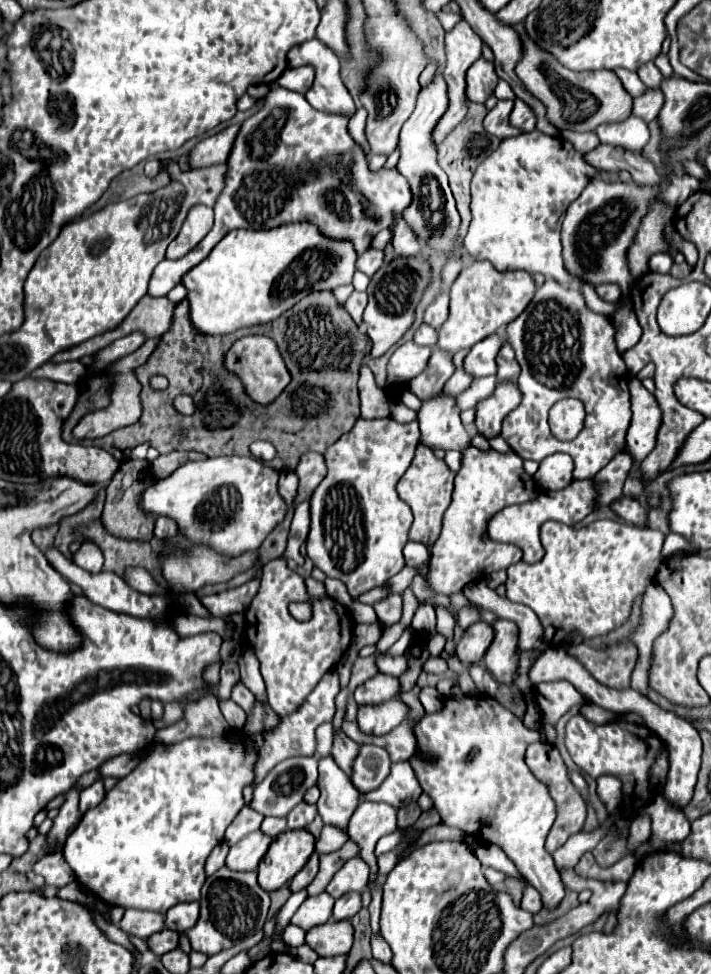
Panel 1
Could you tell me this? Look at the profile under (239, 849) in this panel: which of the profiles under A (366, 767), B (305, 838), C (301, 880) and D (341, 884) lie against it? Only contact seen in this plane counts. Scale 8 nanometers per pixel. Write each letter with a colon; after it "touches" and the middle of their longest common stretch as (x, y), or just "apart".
A: apart
B: touches (264, 855)
C: apart
D: apart

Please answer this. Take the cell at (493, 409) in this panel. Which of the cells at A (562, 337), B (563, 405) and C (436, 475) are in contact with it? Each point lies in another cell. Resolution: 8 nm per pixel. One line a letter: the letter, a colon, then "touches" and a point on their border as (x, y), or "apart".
A: touches (512, 409)
B: apart
C: apart

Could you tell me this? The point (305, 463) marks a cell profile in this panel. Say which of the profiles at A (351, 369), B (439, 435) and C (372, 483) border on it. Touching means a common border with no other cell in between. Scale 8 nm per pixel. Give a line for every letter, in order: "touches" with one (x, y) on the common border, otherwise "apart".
A: touches (304, 453)
B: apart
C: touches (323, 478)

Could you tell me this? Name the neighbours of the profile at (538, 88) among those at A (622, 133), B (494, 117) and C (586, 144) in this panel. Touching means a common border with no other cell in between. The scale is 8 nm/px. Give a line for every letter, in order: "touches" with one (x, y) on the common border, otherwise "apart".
A: touches (612, 122)
B: apart
C: touches (577, 131)

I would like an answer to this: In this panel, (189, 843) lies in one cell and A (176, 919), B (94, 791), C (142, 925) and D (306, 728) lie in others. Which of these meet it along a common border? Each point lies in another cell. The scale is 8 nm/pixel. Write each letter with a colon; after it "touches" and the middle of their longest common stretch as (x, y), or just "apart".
A: touches (180, 904)
B: touches (95, 806)
C: touches (146, 909)
D: touches (254, 768)

